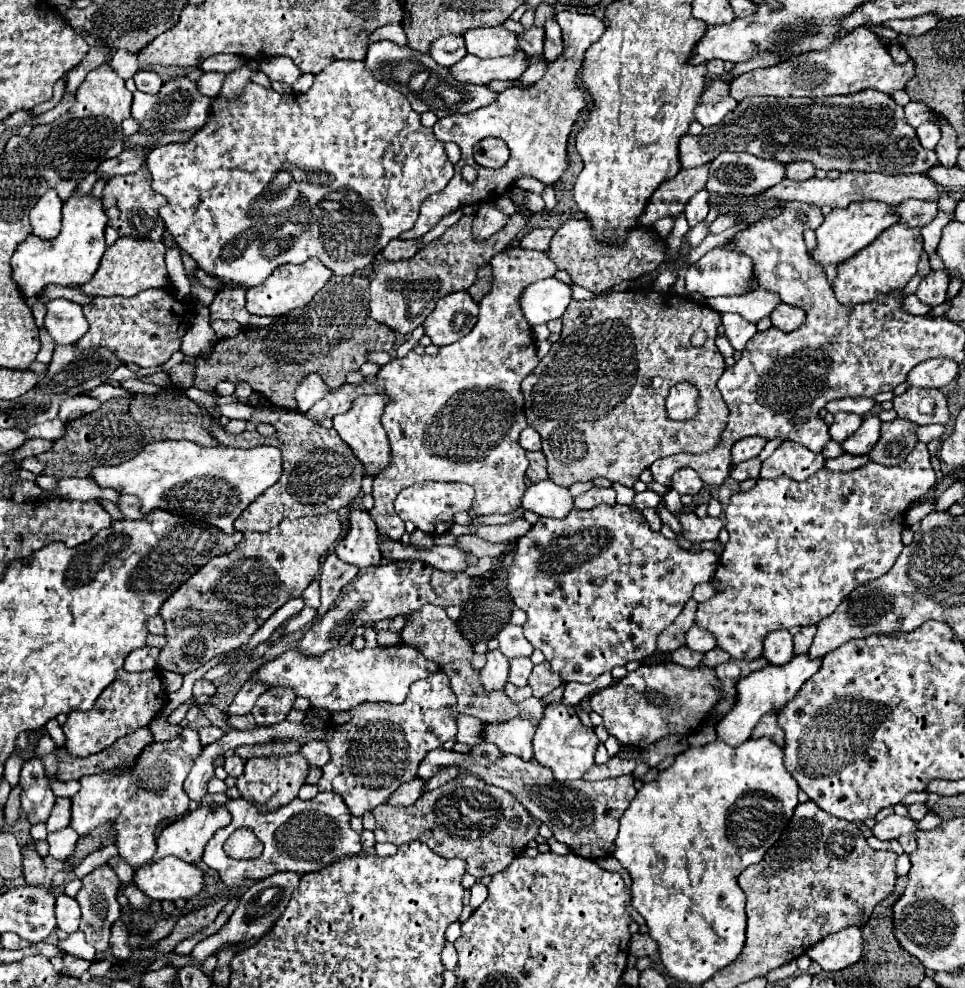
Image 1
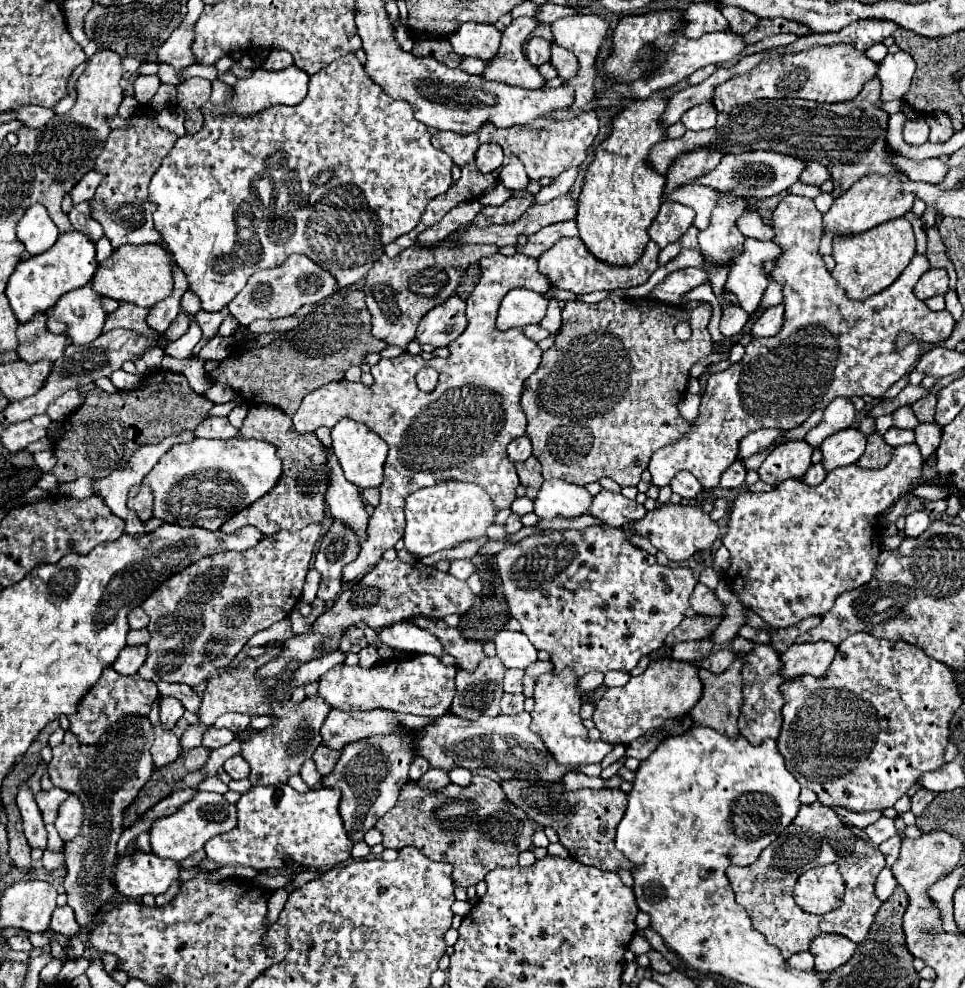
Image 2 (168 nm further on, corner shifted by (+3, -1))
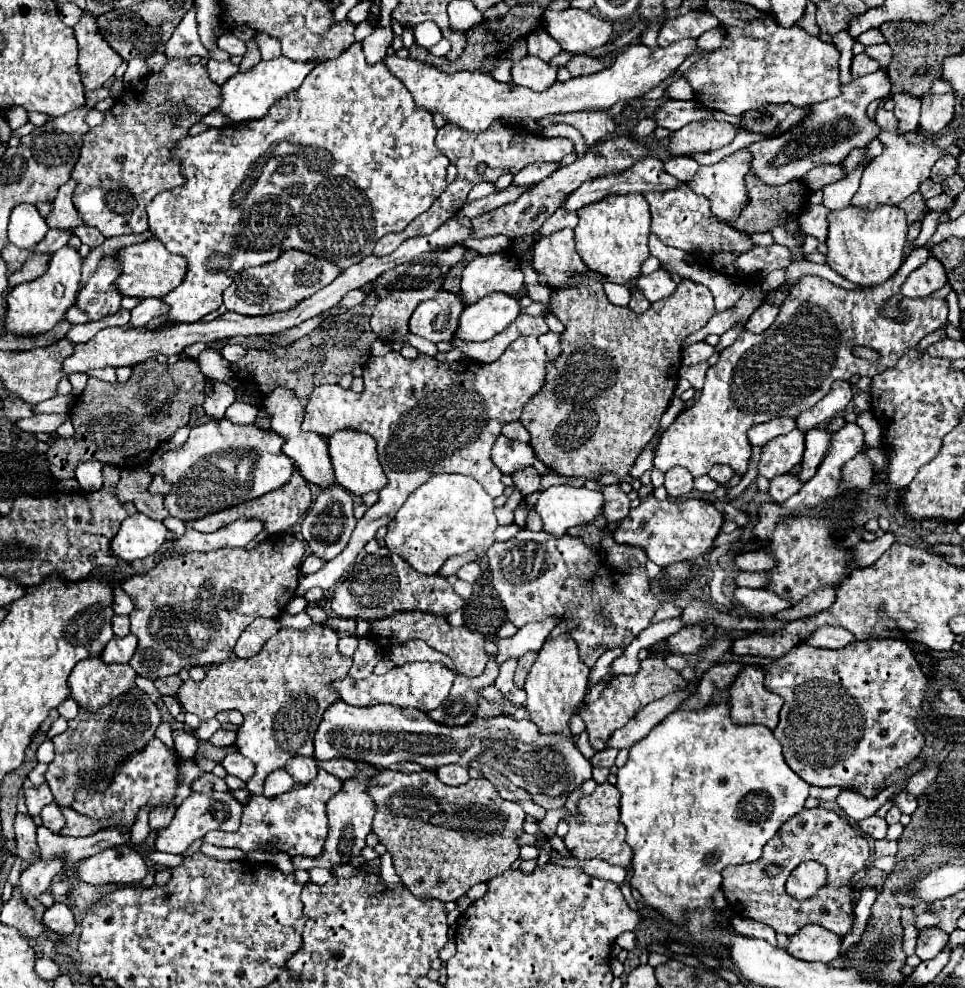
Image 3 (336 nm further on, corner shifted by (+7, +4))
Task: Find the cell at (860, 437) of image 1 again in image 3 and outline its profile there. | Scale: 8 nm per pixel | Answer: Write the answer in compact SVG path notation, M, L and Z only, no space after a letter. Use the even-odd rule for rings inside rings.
M813 428L805 434L805 456L803 456L803 468L799 472L801 480L807 482L811 476L815 476L821 460L825 458L829 444L831 444L833 432L827 428Z

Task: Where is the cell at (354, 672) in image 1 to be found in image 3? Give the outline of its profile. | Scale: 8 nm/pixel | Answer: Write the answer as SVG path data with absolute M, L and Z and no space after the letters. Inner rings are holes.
M409 662L403 666L391 668L387 674L371 674L369 678L363 678L363 680L355 680L351 676L339 678L331 684L331 688L341 696L343 702L351 706L395 704L401 708L413 706L423 712L431 712L437 706L441 706L445 696L449 696L453 680L455 680L455 672L441 662Z

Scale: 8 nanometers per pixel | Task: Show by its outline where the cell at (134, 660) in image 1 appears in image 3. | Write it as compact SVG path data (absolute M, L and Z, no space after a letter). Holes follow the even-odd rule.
M133 634L125 638L113 638L103 652L105 664L127 664L137 650L137 638Z

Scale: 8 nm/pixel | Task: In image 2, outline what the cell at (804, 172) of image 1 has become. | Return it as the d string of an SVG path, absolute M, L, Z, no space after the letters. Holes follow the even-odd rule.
M809 163L805 171L801 173L801 181L811 183L811 185L823 185L827 179L831 179L829 169L825 169L825 165L821 163Z

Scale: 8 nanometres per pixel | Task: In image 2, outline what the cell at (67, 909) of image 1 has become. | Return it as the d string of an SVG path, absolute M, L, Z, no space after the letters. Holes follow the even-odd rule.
M69 905L57 907L57 909L53 911L51 929L57 931L57 933L63 933L63 935L67 935L67 937L73 937L73 935L79 931L79 925L77 925L77 921L75 921L73 909L71 909Z

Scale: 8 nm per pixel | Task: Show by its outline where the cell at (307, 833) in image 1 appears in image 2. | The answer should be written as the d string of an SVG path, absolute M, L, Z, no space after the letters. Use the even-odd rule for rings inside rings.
M289 785L251 787L237 801L237 827L231 833L211 837L205 843L205 853L221 865L241 863L259 871L301 865L311 869L333 867L351 857L351 841L339 817L339 799L341 791L331 787L309 789L307 793L297 793Z

